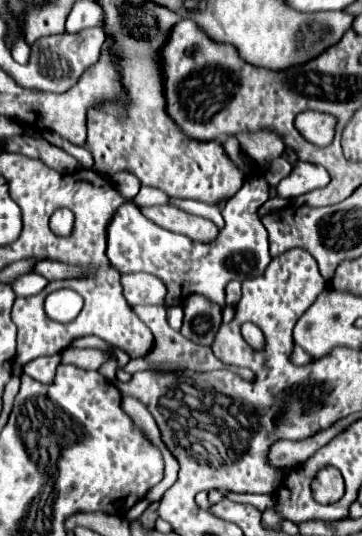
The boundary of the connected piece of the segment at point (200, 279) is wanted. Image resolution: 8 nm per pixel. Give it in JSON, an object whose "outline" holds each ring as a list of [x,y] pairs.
{"outline":[[[118,171],[112,177],[112,183],[124,197],[124,205],[120,205],[120,209],[116,211],[114,219],[108,225],[106,255],[110,267],[116,269],[120,275],[144,271],[162,279],[168,291],[164,307],[180,305],[184,299],[184,287],[192,287],[190,293],[204,295],[210,301],[220,303],[224,307],[224,287],[228,285],[228,281],[232,279],[244,281],[260,277],[260,273],[264,273],[264,269],[272,261],[268,253],[268,233],[258,217],[258,209],[268,201],[270,193],[270,185],[262,175],[246,177],[240,191],[232,199],[228,199],[228,203],[222,209],[226,225],[212,243],[192,241],[186,235],[172,233],[148,221],[132,203],[132,197],[140,191],[140,179],[134,173]]]}

